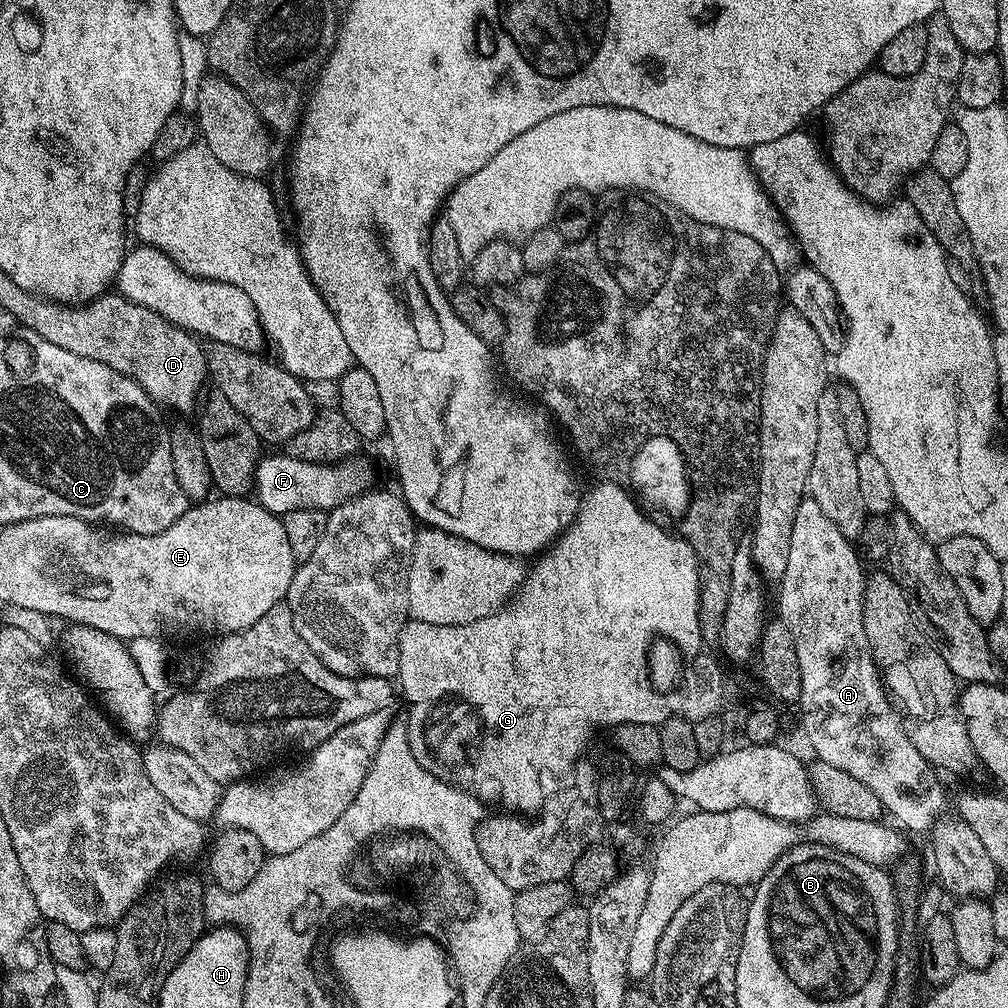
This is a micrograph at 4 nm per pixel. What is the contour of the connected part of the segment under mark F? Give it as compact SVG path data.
M287 454L265 455L256 467L254 499L267 512L283 514L299 508L331 510L362 496L373 487L372 464L368 460L345 458L335 462L306 462Z

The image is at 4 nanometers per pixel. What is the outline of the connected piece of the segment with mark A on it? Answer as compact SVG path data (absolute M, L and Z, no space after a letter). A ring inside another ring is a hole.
M811 498L801 500L796 513L794 514L794 522L792 523L792 533L790 534L790 554L786 558L786 574L778 581L780 588L780 612L779 619L786 622L786 626L790 626L790 630L794 634L794 642L798 650L798 666L802 670L802 686L800 687L800 698L798 707L804 711L804 728L808 731L808 740L812 743L812 748L816 751L815 759L822 764L830 766L838 766L838 770L846 770L846 774L850 774L853 778L858 778L858 782L870 786L870 790L874 790L874 794L878 794L881 805L889 812L897 816L900 820L905 820L910 827L916 832L931 833L933 826L938 819L936 808L940 808L944 804L944 788L940 785L940 780L935 776L937 773L928 761L924 760L918 750L911 744L905 725L896 718L892 713L892 708L888 705L888 696L884 693L885 681L882 679L875 660L868 650L868 639L866 638L866 630L862 622L862 614L864 613L864 581L865 573L860 573L861 557L858 555L858 548L849 537L842 534L842 530L834 523L834 521L821 510L820 504Z

